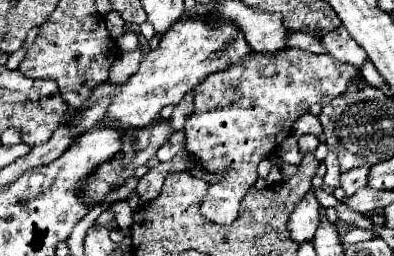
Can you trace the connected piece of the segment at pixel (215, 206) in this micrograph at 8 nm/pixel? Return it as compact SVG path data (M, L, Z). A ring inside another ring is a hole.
M278 50L272 56L256 54L250 62L232 64L218 74L210 74L196 88L194 112L184 126L186 150L210 172L230 168L230 173L210 183L202 200L202 214L216 224L232 224L238 218L240 198L256 183L258 162L280 146L294 120L306 114L310 104L328 104L358 74L352 64L304 50Z

